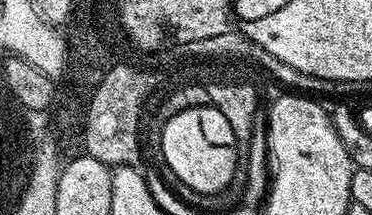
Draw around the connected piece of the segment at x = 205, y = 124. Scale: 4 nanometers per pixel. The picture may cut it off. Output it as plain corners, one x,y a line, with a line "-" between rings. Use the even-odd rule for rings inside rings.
212,105
188,107
167,120
162,130
162,150
169,168
196,192
220,192
236,169
236,136
227,118

